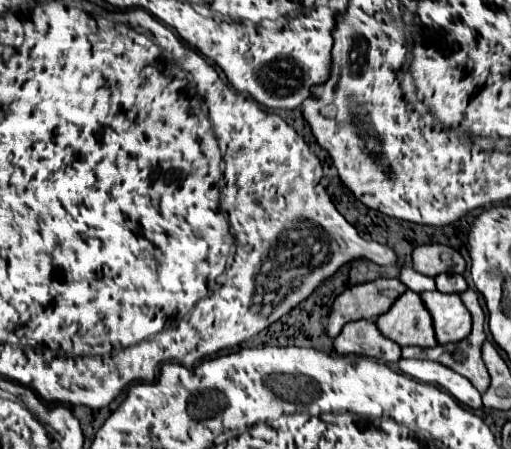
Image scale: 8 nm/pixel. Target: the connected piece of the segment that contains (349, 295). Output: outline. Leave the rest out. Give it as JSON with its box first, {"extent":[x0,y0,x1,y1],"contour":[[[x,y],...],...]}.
{"extent":[327,279,405,339],"contour":[[[375,279],[371,283],[345,289],[331,305],[327,335],[333,339],[349,321],[373,319],[383,315],[403,293],[405,285],[401,285],[399,279]]]}

